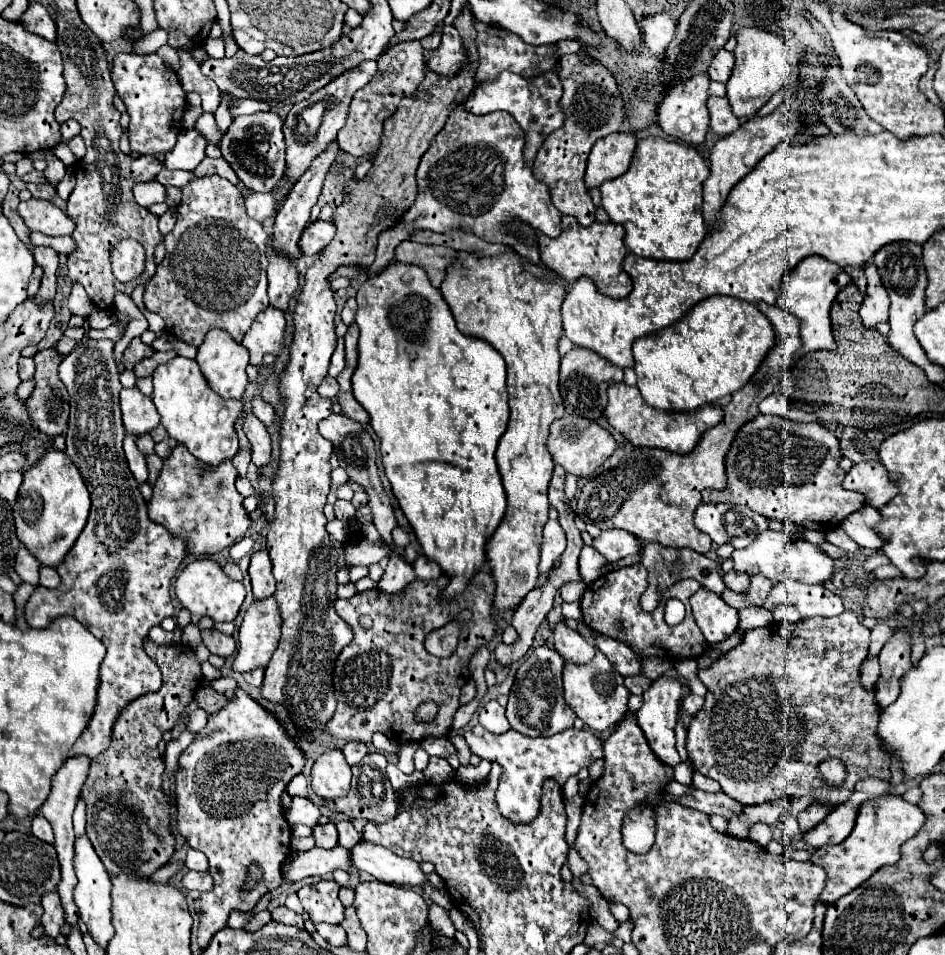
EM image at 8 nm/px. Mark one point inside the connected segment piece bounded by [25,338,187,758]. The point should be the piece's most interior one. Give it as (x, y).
(115, 580)

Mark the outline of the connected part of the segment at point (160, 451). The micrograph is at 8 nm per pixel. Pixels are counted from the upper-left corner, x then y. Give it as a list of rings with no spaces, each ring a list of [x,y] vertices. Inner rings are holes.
[[[165,438],[163,442],[155,444],[155,454],[157,454],[161,460],[167,460],[167,458],[171,456],[171,450],[173,450],[175,446],[177,446],[177,444],[175,444],[175,440],[171,440],[171,438]]]

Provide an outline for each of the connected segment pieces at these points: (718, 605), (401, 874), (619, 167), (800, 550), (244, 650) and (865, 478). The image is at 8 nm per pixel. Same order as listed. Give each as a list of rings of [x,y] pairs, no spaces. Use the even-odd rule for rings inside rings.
[[[701,588],[691,596],[691,608],[697,626],[709,644],[723,642],[739,626],[739,614],[735,608],[725,604],[717,594]]]
[[[359,840],[349,850],[349,856],[351,856],[351,864],[357,870],[367,872],[381,882],[421,886],[421,882],[429,880],[437,890],[443,888],[443,880],[439,880],[439,874],[435,874],[435,872],[423,874],[415,860],[395,856],[391,850],[387,850],[383,846],[375,846],[371,842]]]
[[[625,132],[609,134],[595,142],[587,158],[587,172],[585,184],[587,188],[597,188],[607,180],[613,180],[627,172],[631,164],[631,156],[635,150],[635,136]]]
[[[767,530],[761,532],[755,542],[745,549],[736,549],[732,553],[734,569],[745,572],[749,564],[755,564],[761,574],[765,574],[773,584],[781,580],[799,580],[805,584],[823,584],[833,574],[833,558],[821,552],[817,546],[801,540],[799,536],[787,534],[787,532],[775,532]]]
[[[275,598],[253,600],[239,628],[239,650],[235,672],[267,666],[281,636],[281,614]]]
[[[877,460],[853,464],[843,480],[843,488],[863,494],[873,508],[885,506],[895,496],[895,484],[891,484],[887,470]]]

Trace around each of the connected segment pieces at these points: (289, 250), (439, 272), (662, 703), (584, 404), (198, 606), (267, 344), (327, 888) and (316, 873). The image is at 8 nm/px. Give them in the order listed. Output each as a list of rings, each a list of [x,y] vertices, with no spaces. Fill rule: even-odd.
[[[333,140],[333,142],[327,146],[327,150],[321,152],[321,154],[311,162],[311,166],[307,168],[307,172],[295,182],[295,186],[293,186],[291,192],[287,194],[283,206],[279,208],[279,214],[277,214],[277,218],[275,218],[275,228],[273,228],[273,244],[275,244],[275,248],[279,248],[279,252],[285,252],[287,256],[293,256],[293,258],[295,258],[295,256],[301,256],[301,252],[299,252],[299,236],[301,236],[301,232],[303,232],[303,230],[307,228],[307,224],[309,224],[311,208],[317,204],[317,198],[319,198],[319,194],[321,194],[325,176],[327,176],[331,164],[335,162],[337,154],[339,154],[339,144],[337,144],[337,140]]]
[[[405,240],[403,244],[399,244],[397,254],[395,254],[397,262],[417,264],[417,266],[425,268],[425,272],[429,274],[429,280],[435,288],[441,286],[441,282],[447,274],[447,266],[453,264],[455,258],[457,258],[457,252],[453,248],[427,246],[427,244],[419,244],[419,242],[411,242],[411,240]]]
[[[657,678],[651,688],[643,694],[643,706],[637,710],[637,724],[647,736],[649,748],[653,754],[663,762],[663,764],[679,764],[679,754],[675,750],[675,722],[677,722],[677,704],[681,696],[689,694],[691,690],[683,680],[667,680],[667,678]]]
[[[575,346],[561,358],[561,374],[559,374],[559,390],[563,396],[565,412],[583,416],[589,420],[597,420],[607,404],[607,388],[611,382],[623,380],[623,368],[607,362],[607,358],[595,354],[593,350]]]
[[[205,558],[185,566],[185,570],[175,582],[175,596],[181,602],[181,606],[191,612],[193,624],[197,624],[197,620],[201,620],[203,616],[209,616],[215,622],[233,622],[245,600],[245,588],[241,582],[225,576],[217,562]]]
[[[265,308],[259,318],[253,322],[251,330],[243,338],[243,346],[251,354],[251,364],[261,364],[263,354],[279,354],[283,350],[285,318],[279,308]]]
[[[319,880],[315,884],[303,886],[297,896],[313,922],[341,924],[343,904],[339,900],[339,884],[335,880]]]
[[[335,846],[333,850],[311,848],[309,852],[297,852],[289,858],[289,866],[283,868],[283,882],[299,882],[305,878],[325,878],[333,870],[351,870],[347,864],[347,850]]]

